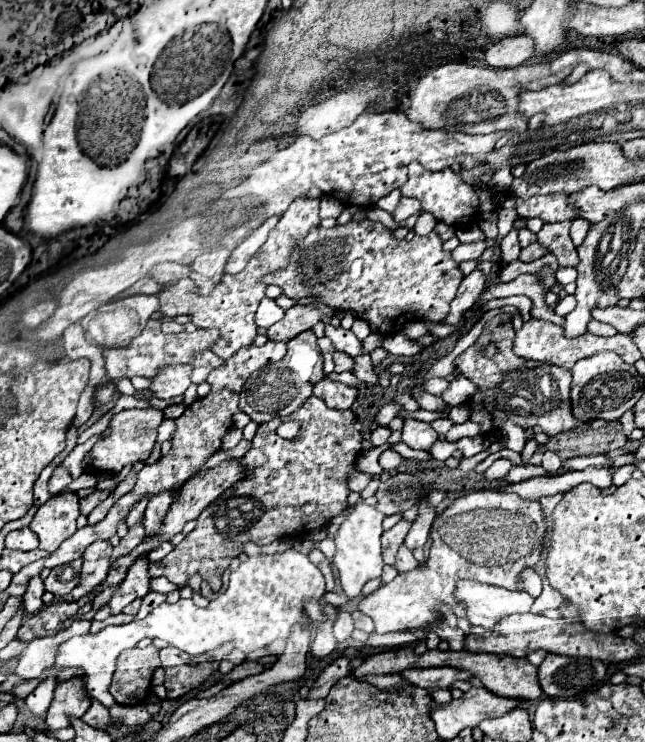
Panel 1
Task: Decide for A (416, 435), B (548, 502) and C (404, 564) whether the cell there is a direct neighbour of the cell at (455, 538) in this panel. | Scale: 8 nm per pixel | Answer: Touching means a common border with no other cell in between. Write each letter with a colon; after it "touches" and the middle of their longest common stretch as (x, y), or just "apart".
A: apart
B: touches (541, 509)
C: touches (409, 571)

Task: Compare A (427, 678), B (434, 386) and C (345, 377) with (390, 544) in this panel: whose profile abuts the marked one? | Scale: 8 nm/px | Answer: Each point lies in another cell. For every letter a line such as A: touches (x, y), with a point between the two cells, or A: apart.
A: apart
B: apart
C: apart

